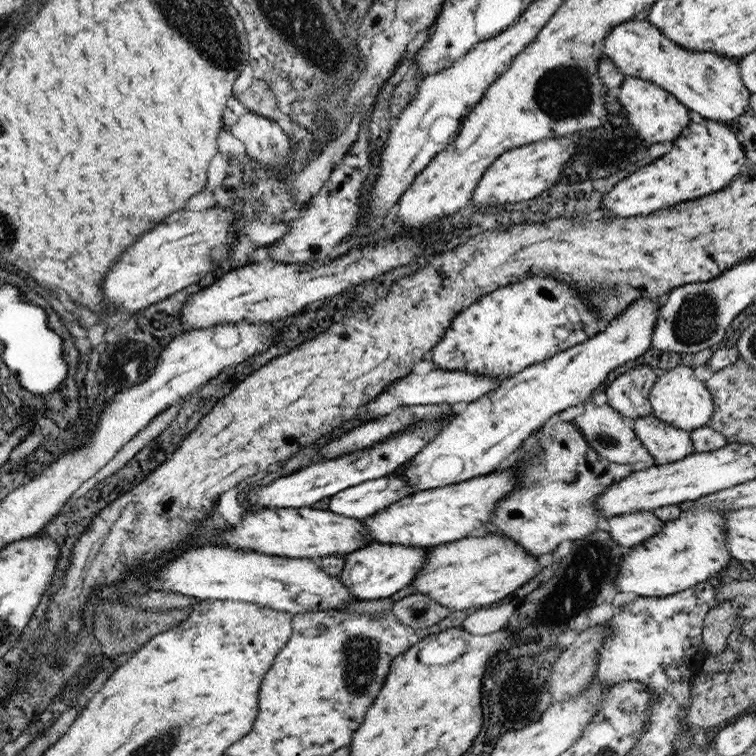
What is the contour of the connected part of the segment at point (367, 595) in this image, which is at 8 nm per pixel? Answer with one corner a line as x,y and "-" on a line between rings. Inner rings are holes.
373,545
359,549
345,556
346,563
339,576
344,586
360,601
388,598
412,582
426,563
425,556
429,550
401,545

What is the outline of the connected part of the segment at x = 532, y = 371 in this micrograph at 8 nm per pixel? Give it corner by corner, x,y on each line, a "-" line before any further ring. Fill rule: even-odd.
642,296
622,316
608,322
604,332
504,379
496,388
468,403
464,412
444,425
434,440
428,441
397,475
405,479
414,493
420,493
461,484
474,476
492,472
550,416
576,406
578,402
585,402
612,370
651,348
651,336
661,303

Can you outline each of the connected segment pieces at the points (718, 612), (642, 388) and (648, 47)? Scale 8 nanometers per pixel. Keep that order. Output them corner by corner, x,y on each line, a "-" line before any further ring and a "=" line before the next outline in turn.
733,600
723,601
708,612
703,625
703,642
707,656
723,655
729,635
735,630
738,614
=
637,365
610,382
605,390
607,402
628,421
650,415
649,392
658,378
656,367
=
645,19
624,22
605,36
603,58
610,58
626,78
638,78
656,84
703,118
734,121
748,108
751,93
743,86
739,59
712,52
691,52
661,36
656,26

